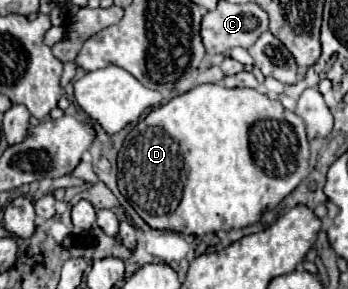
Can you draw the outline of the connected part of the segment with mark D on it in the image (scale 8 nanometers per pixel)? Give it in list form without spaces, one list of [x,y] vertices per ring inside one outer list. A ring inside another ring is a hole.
[[[200,84],[140,120],[118,152],[118,190],[140,218],[156,230],[204,236],[256,224],[262,212],[276,208],[308,174],[308,140],[304,120],[252,88]]]

